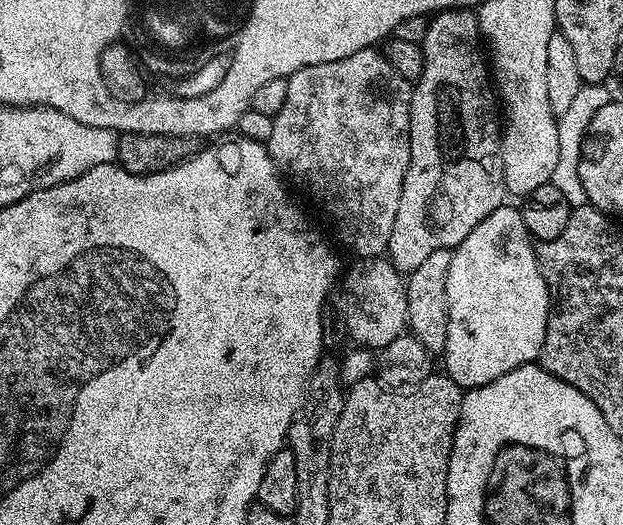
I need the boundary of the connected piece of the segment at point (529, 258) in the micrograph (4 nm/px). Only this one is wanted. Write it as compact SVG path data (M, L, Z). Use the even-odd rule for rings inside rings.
M506 202L491 210L463 242L452 249L451 270L447 270L447 342L443 359L444 375L452 378L462 390L495 382L503 374L540 357L551 305L547 282L539 270L539 262L520 207Z

